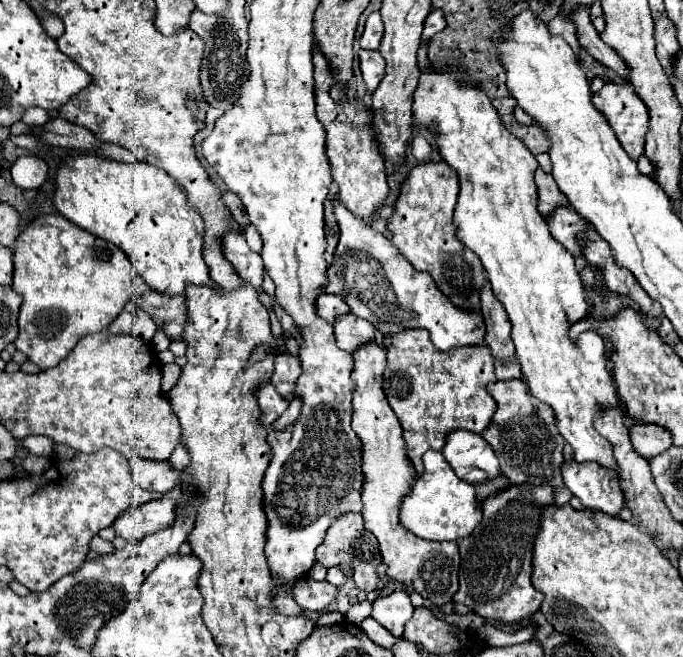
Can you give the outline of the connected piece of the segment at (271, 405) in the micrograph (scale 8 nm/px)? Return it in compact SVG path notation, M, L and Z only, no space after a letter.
M267 383L265 387L261 387L257 391L257 401L259 401L259 407L263 411L261 415L261 425L271 425L275 419L281 417L281 413L289 407L289 401L283 399L275 387L271 383Z

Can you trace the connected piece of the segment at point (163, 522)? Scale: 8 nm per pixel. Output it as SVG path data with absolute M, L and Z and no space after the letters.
M161 497L155 501L149 501L145 505L127 509L117 517L113 523L113 529L117 536L129 543L143 541L143 537L157 533L159 529L167 529L173 525L177 517L177 501L169 497Z

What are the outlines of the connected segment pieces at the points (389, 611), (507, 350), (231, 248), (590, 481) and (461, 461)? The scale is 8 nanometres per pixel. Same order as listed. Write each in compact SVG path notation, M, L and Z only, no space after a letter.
M397 587L391 595L373 601L371 617L395 637L403 635L403 627L411 619L411 615L413 615L413 605L409 601L407 589L403 587Z
M485 281L481 289L481 311L487 327L487 345L491 347L493 357L497 359L509 359L515 355L515 345L511 343L511 323L507 319L507 313L503 311L503 305L495 299L491 291L491 283Z
M227 233L223 239L223 253L243 281L251 283L255 289L261 287L261 283L263 283L263 261L261 261L259 253L253 253L247 247L243 233Z
M565 461L561 475L565 487L583 503L585 509L601 509L603 513L621 511L623 493L619 489L617 471L591 461Z
M457 429L455 433L449 433L441 453L459 479L471 485L493 479L501 473L491 445L481 435L471 431Z

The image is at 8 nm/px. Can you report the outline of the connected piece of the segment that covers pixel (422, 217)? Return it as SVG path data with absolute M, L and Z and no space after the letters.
M427 161L427 163L419 163L415 165L407 179L401 185L401 193L393 205L393 215L387 219L387 227L393 233L391 241L399 247L399 251L411 261L411 265L417 271L425 271L429 273L435 281L437 287L453 301L453 305L473 311L479 309L479 289L485 281L485 271L479 269L481 261L461 245L461 241L455 237L455 225L453 225L453 209L457 203L457 193L459 193L459 179L455 169L451 169L447 163L443 161Z

